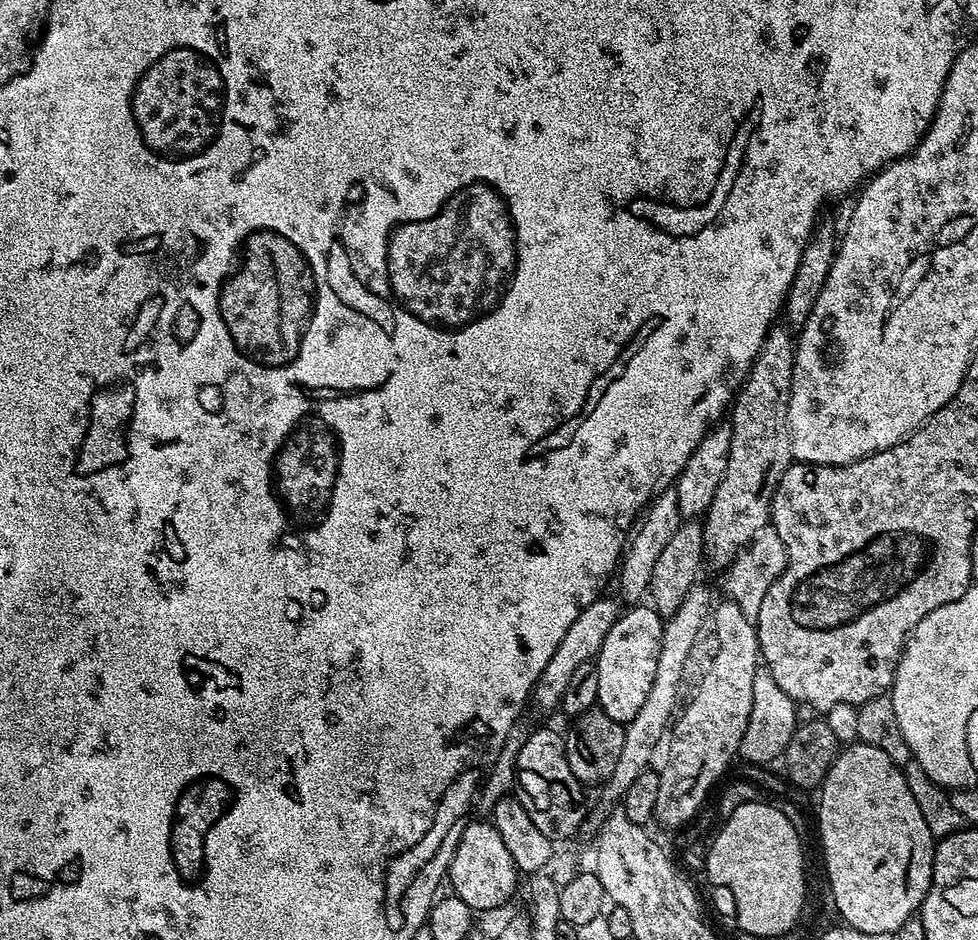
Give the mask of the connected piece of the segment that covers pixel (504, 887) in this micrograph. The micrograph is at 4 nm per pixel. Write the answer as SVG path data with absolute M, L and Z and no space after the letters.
M480 820L473 824L465 823L446 877L452 884L454 895L462 898L462 902L466 902L466 906L470 906L473 913L492 912L495 908L502 907L512 895L517 895L516 879L516 863L514 858L510 858L510 850L506 850L495 826L491 822L484 821L483 824Z

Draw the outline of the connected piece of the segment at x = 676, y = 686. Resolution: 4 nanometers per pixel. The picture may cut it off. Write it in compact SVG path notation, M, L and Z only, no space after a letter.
M697 582L690 586L686 598L682 600L682 606L667 619L664 620L664 633L662 634L662 650L658 654L658 670L654 673L654 686L650 686L650 694L642 710L634 714L629 724L624 725L624 737L622 738L622 750L618 757L618 763L614 765L614 774L603 785L604 800L608 806L616 806L621 803L630 790L630 785L638 779L638 774L649 771L652 760L652 751L661 744L673 723L678 712L676 699L680 696L680 683L684 680L684 671L688 668L688 655L696 648L700 640L700 631L704 623L709 623L714 611L714 599L712 592L704 585L704 582Z

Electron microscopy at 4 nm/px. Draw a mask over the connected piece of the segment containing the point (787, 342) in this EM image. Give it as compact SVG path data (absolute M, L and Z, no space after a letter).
M783 323L769 328L748 377L730 404L730 458L726 474L718 482L714 502L703 517L704 560L719 570L727 569L737 554L747 548L772 518L774 490L794 463L788 429L788 399L792 393L792 367L796 361L794 336Z

